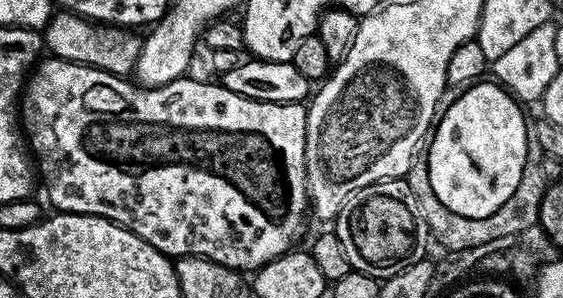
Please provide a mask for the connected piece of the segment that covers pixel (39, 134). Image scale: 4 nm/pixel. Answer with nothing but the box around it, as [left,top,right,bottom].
[18,57,310,273]

